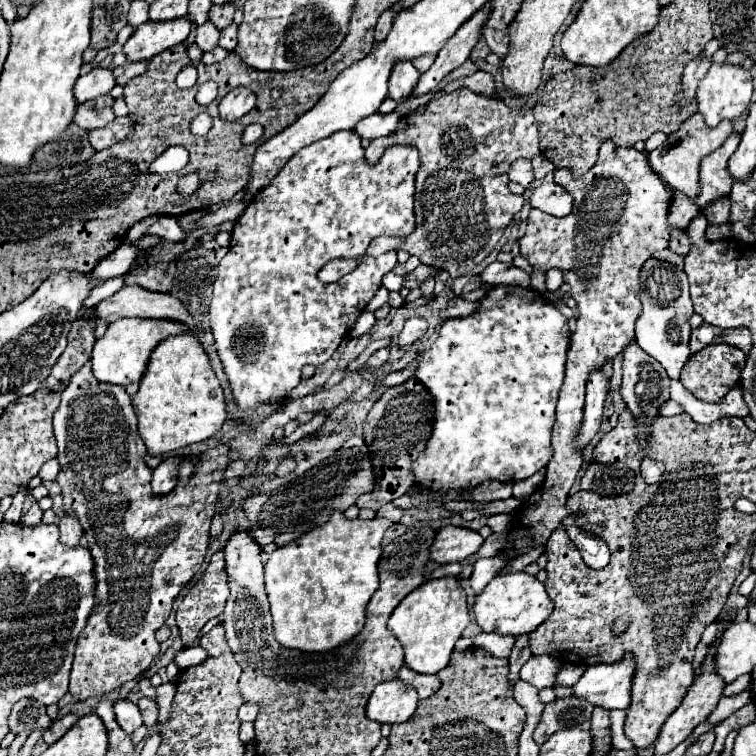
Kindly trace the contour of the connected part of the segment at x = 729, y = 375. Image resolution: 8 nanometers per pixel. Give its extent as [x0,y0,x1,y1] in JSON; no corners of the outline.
[681,344,745,402]

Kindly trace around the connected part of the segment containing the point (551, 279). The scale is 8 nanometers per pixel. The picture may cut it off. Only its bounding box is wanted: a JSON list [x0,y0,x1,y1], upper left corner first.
[545,268,563,292]

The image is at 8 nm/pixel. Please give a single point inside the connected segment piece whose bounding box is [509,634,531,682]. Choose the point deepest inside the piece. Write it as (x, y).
(521, 652)

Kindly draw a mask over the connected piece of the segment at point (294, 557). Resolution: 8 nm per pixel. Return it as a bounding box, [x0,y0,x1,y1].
[265,512,389,652]

